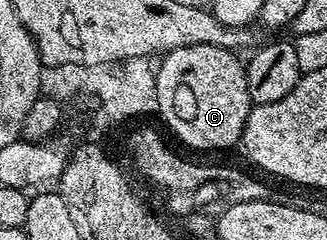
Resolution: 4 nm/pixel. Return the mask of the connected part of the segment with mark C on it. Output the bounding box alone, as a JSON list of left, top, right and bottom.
[154,45,251,149]

